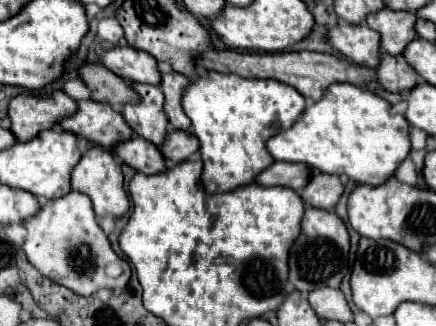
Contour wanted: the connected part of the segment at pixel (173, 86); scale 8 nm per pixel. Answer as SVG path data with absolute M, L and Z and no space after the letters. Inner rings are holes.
M167 72L167 74L161 74L161 90L165 94L165 104L163 104L163 110L169 118L169 124L173 128L179 128L179 130L189 130L191 128L191 122L189 118L185 116L183 108L181 108L181 94L183 94L183 88L189 84L189 78L179 74L179 72Z

